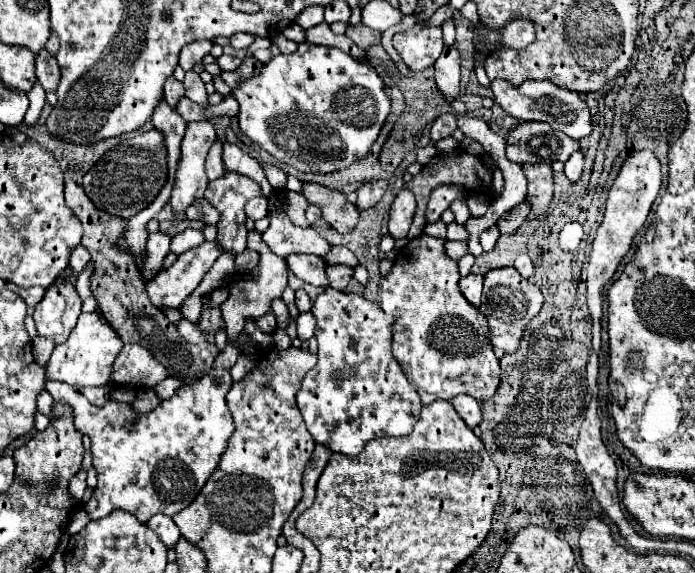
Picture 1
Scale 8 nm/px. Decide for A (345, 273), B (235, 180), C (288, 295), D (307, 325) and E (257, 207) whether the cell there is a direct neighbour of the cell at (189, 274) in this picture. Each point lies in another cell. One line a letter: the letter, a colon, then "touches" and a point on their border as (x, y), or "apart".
A: apart
B: touches (218, 246)
C: apart
D: apart
E: apart

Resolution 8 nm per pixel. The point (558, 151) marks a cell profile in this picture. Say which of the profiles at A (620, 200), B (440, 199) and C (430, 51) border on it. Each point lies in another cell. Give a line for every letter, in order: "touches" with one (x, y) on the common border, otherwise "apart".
A: apart
B: apart
C: apart

